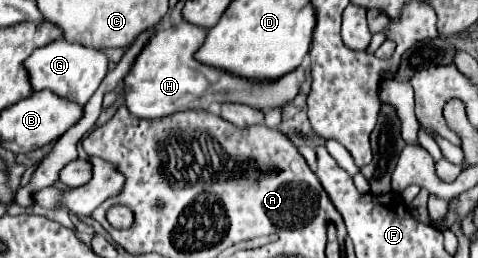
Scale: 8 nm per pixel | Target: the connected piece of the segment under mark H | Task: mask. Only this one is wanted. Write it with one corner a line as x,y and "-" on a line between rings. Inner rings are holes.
181,23
175,27
159,29
141,55
137,57
131,73
125,77
125,105
127,109
141,119
157,119
167,117
177,111
187,109
203,109
209,111
213,103
245,103
249,107
257,107
267,113
275,107
283,107
291,103
299,95
301,79
297,71
283,75
273,81
249,81
241,79
229,71
221,71
217,67
203,65
195,59
195,51
203,45
207,37
205,27
197,27
191,23

